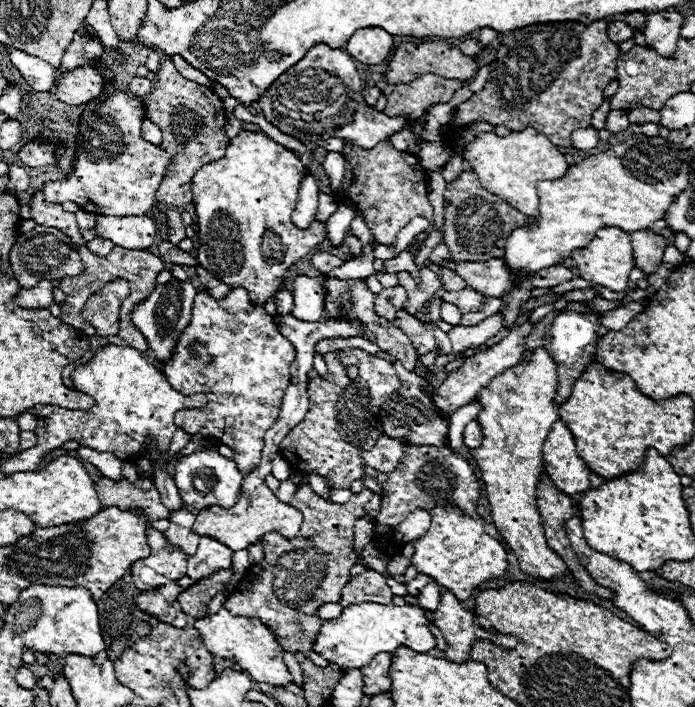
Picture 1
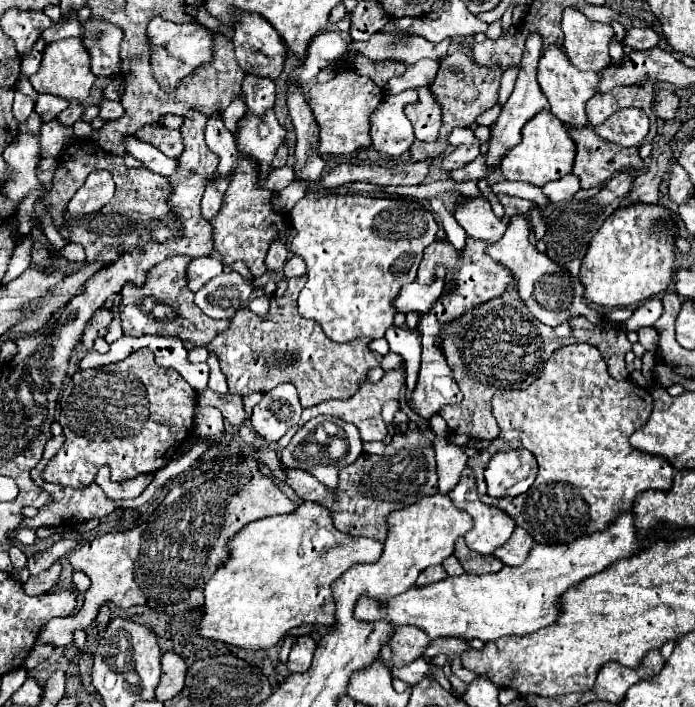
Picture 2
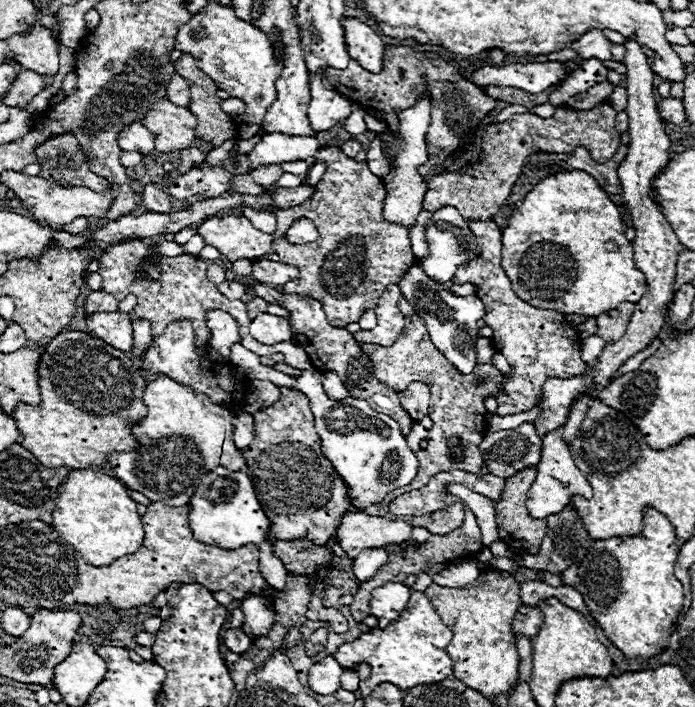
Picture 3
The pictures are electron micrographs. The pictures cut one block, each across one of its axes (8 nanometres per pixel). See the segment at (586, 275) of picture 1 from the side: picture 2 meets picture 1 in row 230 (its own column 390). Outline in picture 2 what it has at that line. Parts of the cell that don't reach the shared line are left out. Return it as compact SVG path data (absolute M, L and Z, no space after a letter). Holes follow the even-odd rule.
M626 512L606 530L574 540L572 544L534 544L530 556L520 566L502 566L502 570L494 574L460 574L428 586L412 586L406 594L400 594L398 600L390 598L384 600L384 604L378 598L360 597L354 617L367 622L388 620L390 624L394 622L394 626L416 626L424 630L430 640L478 638L482 642L490 642L508 634L526 636L550 626L558 618L558 598L566 592L566 588L602 572L620 558L638 554L638 550L646 544L646 540L638 540L634 516Z

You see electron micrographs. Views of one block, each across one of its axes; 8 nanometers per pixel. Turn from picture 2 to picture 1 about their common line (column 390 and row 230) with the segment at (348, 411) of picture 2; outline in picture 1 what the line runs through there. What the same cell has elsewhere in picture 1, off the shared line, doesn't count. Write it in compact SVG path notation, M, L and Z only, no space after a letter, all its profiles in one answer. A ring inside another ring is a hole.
M386 138L370 150L344 140L342 156L346 172L340 188L332 192L338 202L350 204L356 214L364 216L378 244L392 244L396 234L416 216L424 216L432 222L434 214L426 192L426 170L414 154L396 150L390 144L390 138Z

